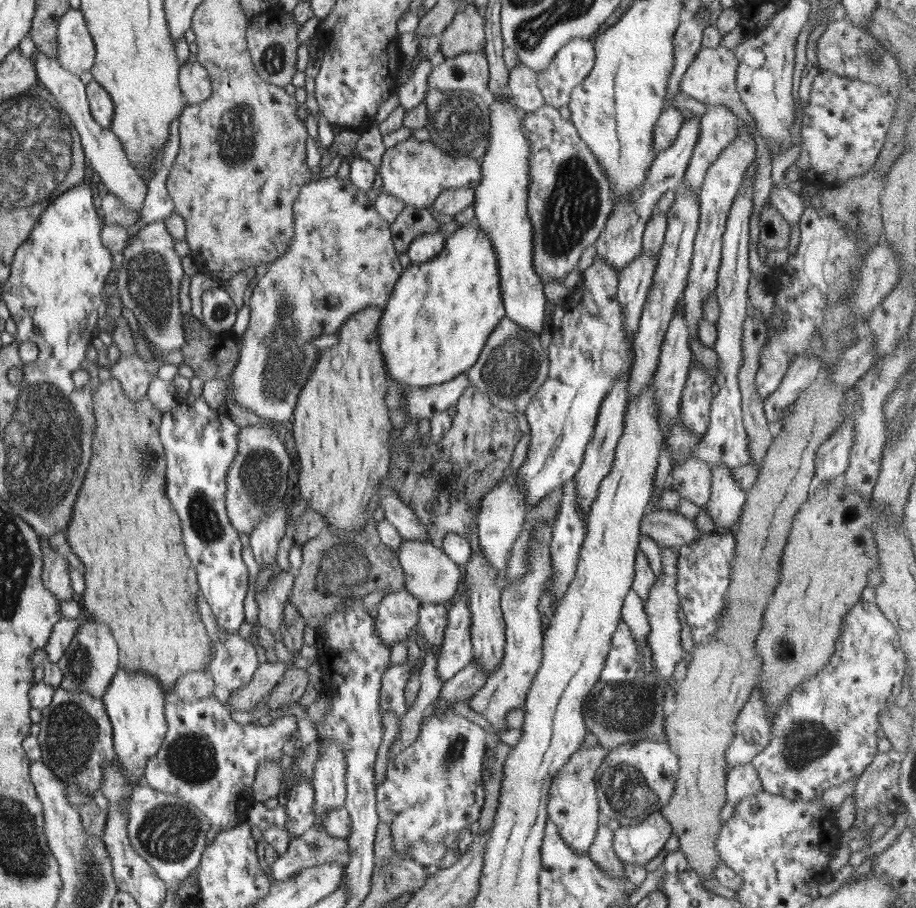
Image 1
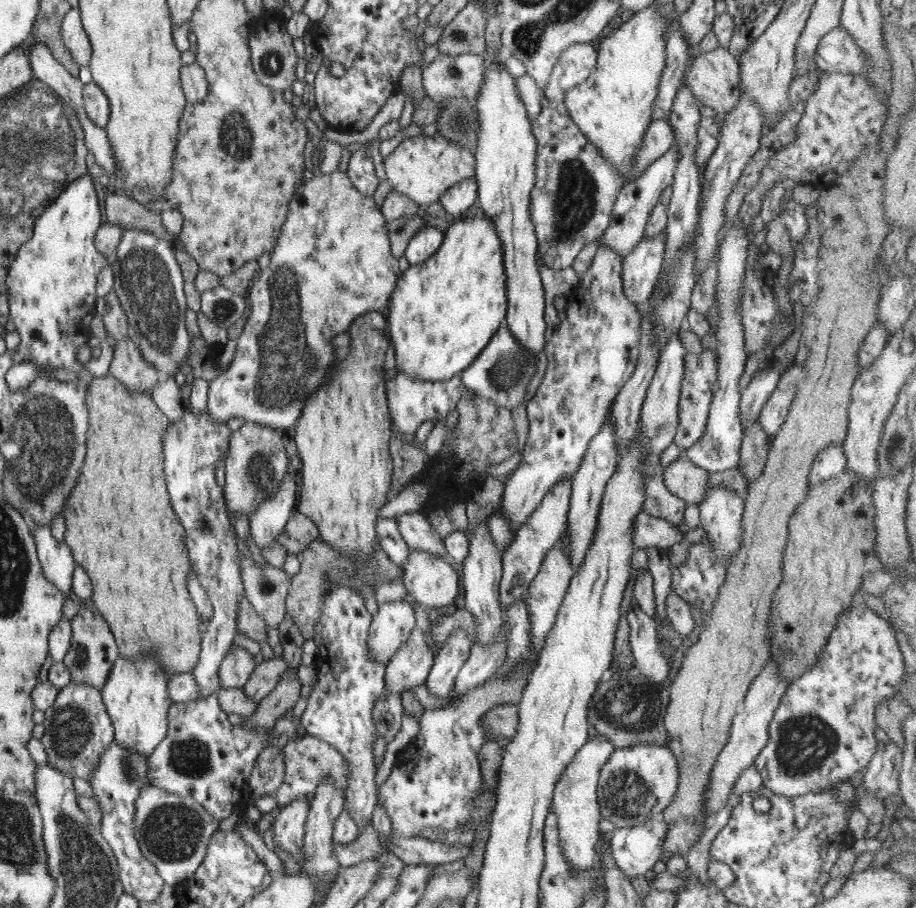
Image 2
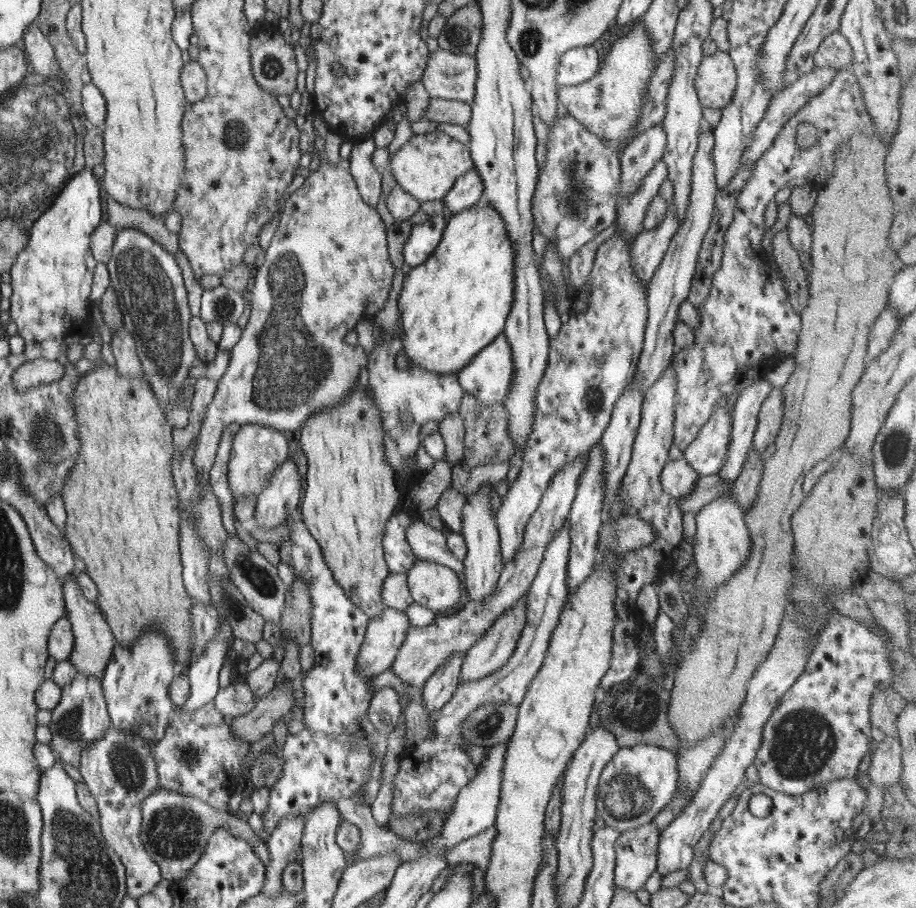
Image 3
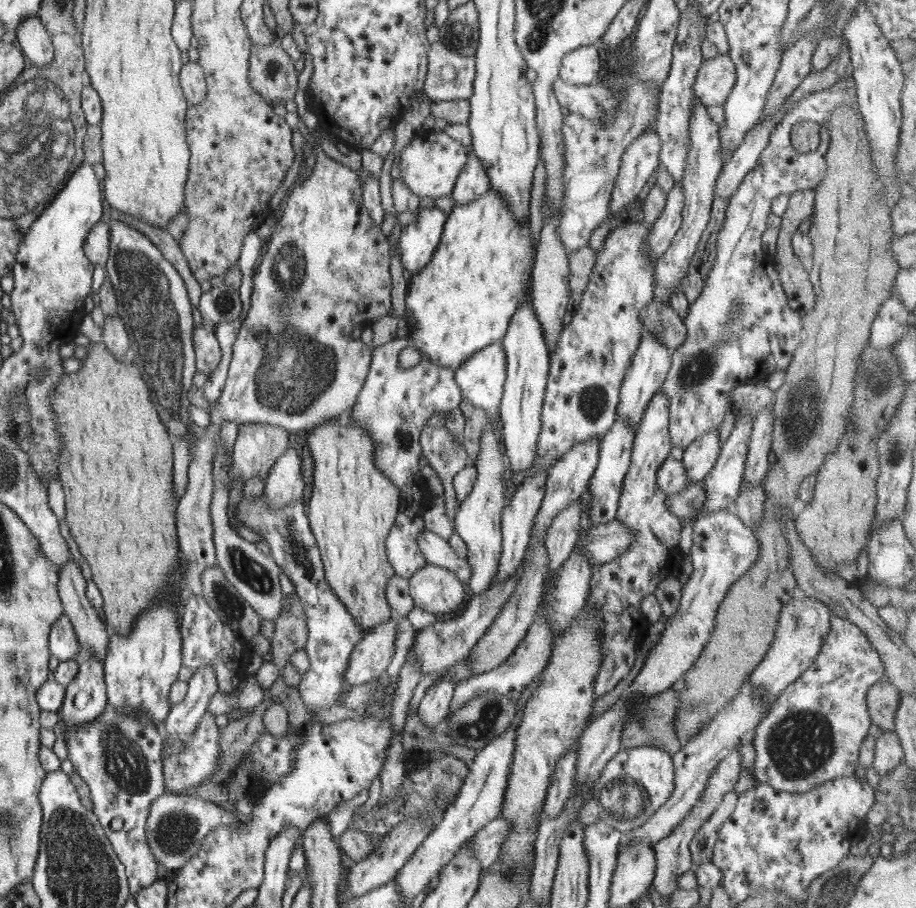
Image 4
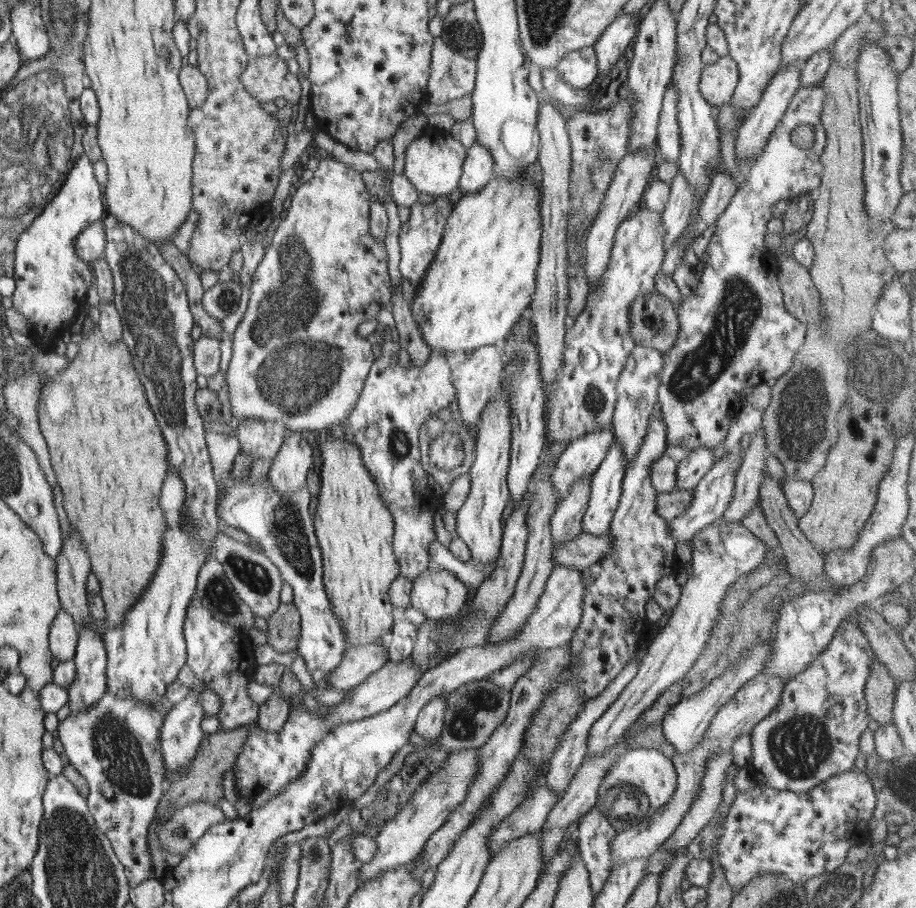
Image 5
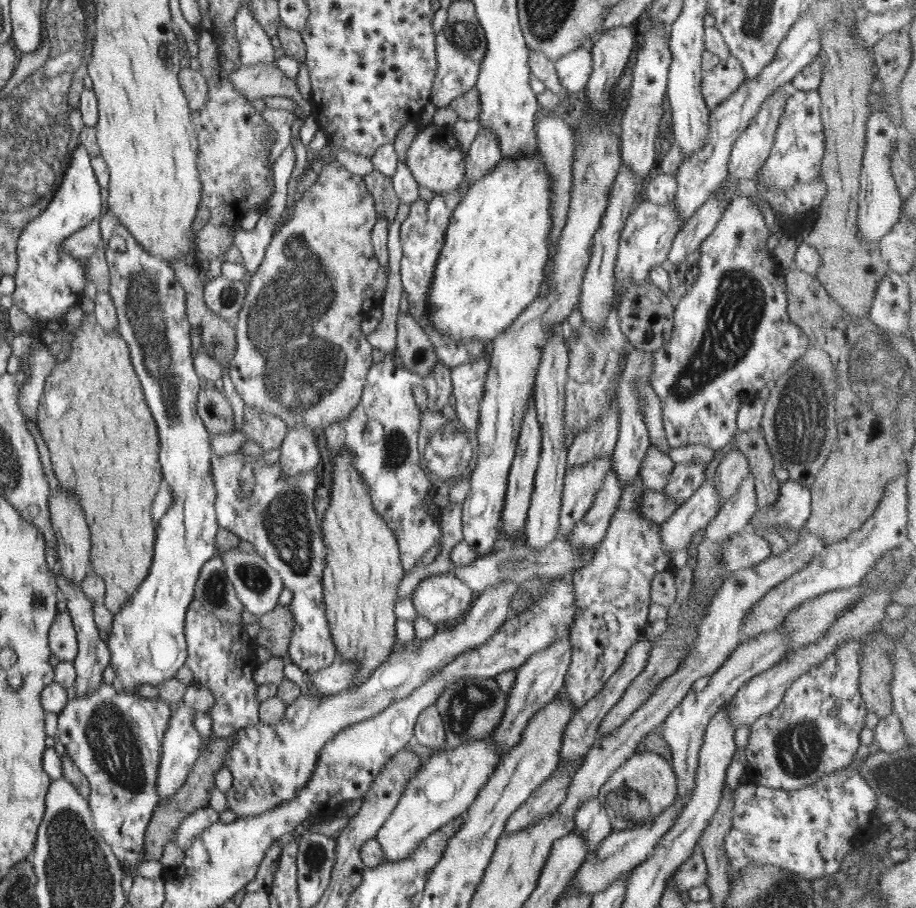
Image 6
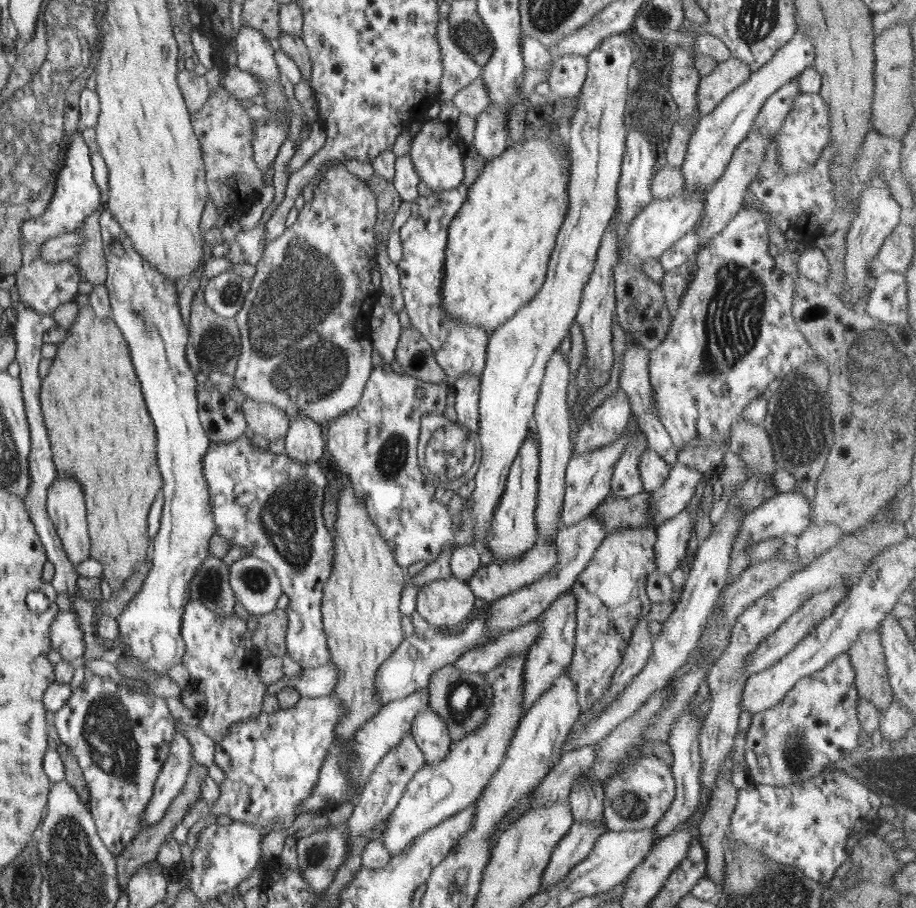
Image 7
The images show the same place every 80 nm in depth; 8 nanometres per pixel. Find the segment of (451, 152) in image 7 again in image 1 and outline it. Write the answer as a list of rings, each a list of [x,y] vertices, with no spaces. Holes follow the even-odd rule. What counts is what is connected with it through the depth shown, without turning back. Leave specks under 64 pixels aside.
[[[414,138],[387,148],[382,156],[379,173],[384,193],[415,207],[430,206],[442,191],[449,188],[465,186],[475,189],[482,180],[481,164],[478,161],[469,156],[449,156],[435,142]]]

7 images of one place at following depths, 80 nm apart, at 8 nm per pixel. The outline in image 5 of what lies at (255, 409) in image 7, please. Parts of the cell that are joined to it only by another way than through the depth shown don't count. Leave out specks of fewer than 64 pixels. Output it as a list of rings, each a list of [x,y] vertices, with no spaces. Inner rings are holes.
[[[254,419],[242,420],[237,432],[241,452],[252,456],[254,461],[258,458],[273,460],[288,435],[282,422]]]

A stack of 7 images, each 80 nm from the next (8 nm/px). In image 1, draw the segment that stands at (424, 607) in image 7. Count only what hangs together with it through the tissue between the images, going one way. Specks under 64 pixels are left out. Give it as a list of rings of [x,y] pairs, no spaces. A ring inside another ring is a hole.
[[[403,539],[397,552],[405,576],[404,588],[415,596],[420,604],[446,604],[456,594],[460,579],[464,578],[458,565],[437,545],[419,540]]]

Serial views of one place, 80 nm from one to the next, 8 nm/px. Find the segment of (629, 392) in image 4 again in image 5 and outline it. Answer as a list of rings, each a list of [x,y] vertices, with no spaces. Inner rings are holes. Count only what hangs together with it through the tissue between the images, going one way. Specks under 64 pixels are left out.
[[[635,346],[630,352],[624,371],[617,382],[617,402],[613,413],[613,430],[617,441],[621,444],[627,456],[626,468],[636,456],[640,443],[646,434],[650,415],[658,405],[658,387],[660,386],[660,373],[662,373],[662,351],[646,346]]]

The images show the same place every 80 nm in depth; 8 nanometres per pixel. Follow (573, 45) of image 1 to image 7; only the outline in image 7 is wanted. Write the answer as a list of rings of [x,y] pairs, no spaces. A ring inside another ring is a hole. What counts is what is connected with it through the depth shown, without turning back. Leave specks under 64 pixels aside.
[[[574,53],[561,56],[553,64],[548,78],[551,94],[567,99],[579,96],[589,69],[587,62],[587,56]]]

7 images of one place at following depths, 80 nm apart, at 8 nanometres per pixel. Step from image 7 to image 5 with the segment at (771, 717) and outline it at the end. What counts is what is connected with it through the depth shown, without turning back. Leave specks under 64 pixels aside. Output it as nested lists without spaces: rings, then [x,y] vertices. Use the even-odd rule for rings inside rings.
[[[849,618],[842,620],[830,644],[826,645],[804,672],[788,680],[781,692],[778,706],[751,730],[751,761],[758,774],[756,783],[777,788],[779,791],[806,792],[830,777],[854,768],[854,760],[860,754],[860,736],[872,719],[867,713],[864,692],[875,660],[877,654],[872,650],[861,628]]]

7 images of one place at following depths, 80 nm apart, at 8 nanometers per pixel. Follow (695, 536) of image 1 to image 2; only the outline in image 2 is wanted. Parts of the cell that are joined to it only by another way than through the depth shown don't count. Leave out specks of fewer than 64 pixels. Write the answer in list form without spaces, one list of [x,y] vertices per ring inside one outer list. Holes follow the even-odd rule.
[[[641,512],[633,528],[633,545],[636,550],[646,546],[670,548],[684,540],[684,528],[677,527],[670,521],[650,516]]]

